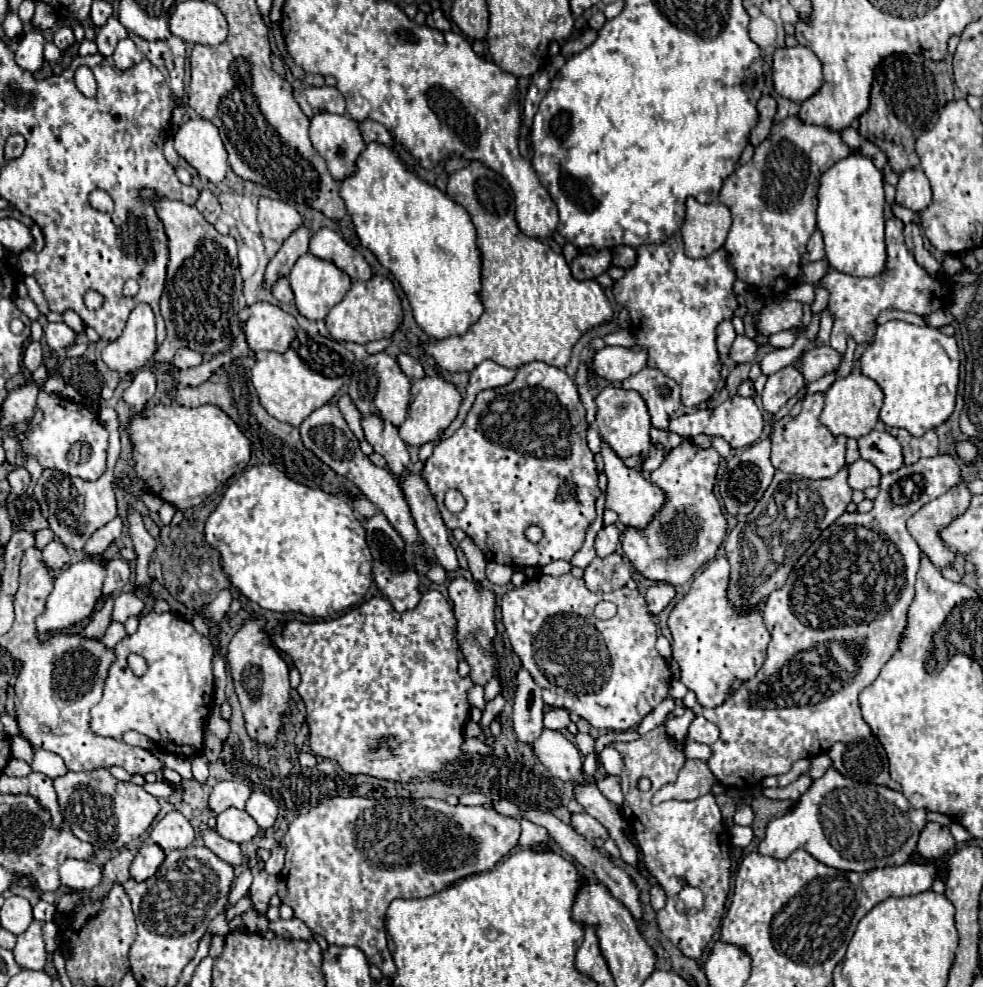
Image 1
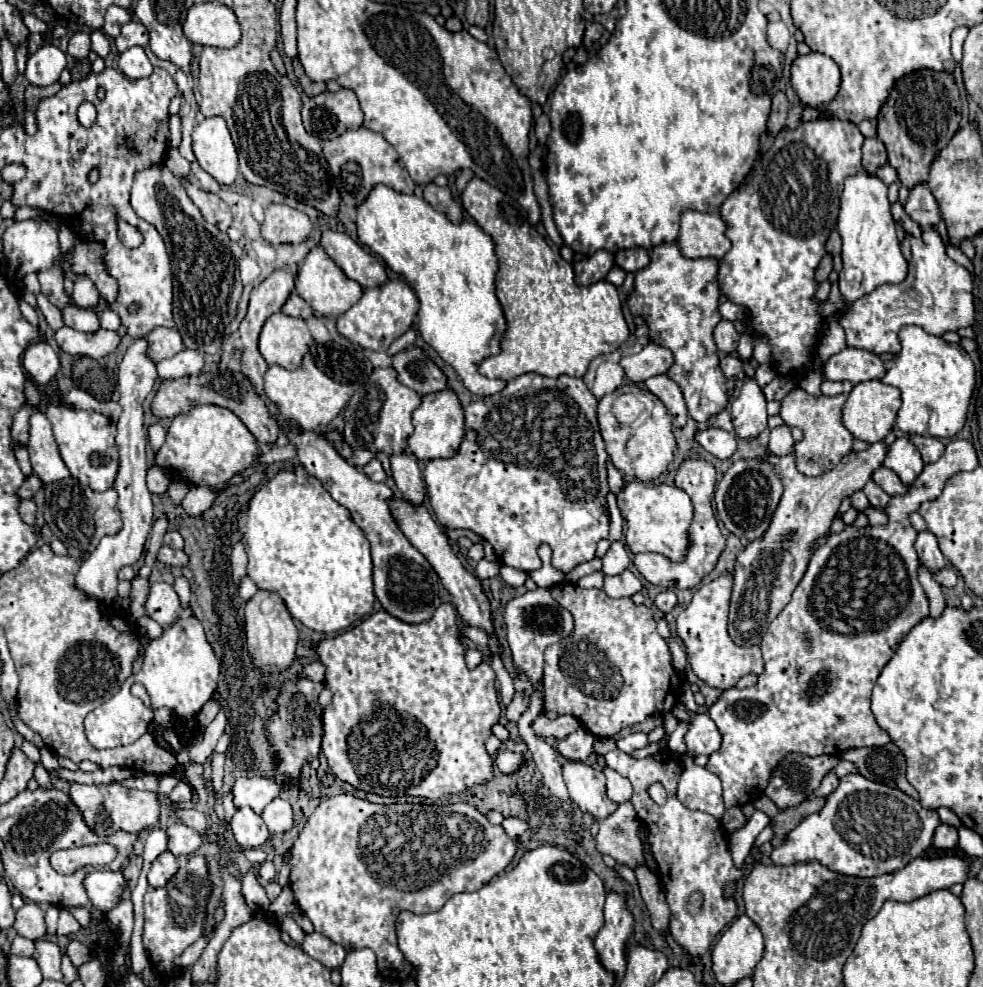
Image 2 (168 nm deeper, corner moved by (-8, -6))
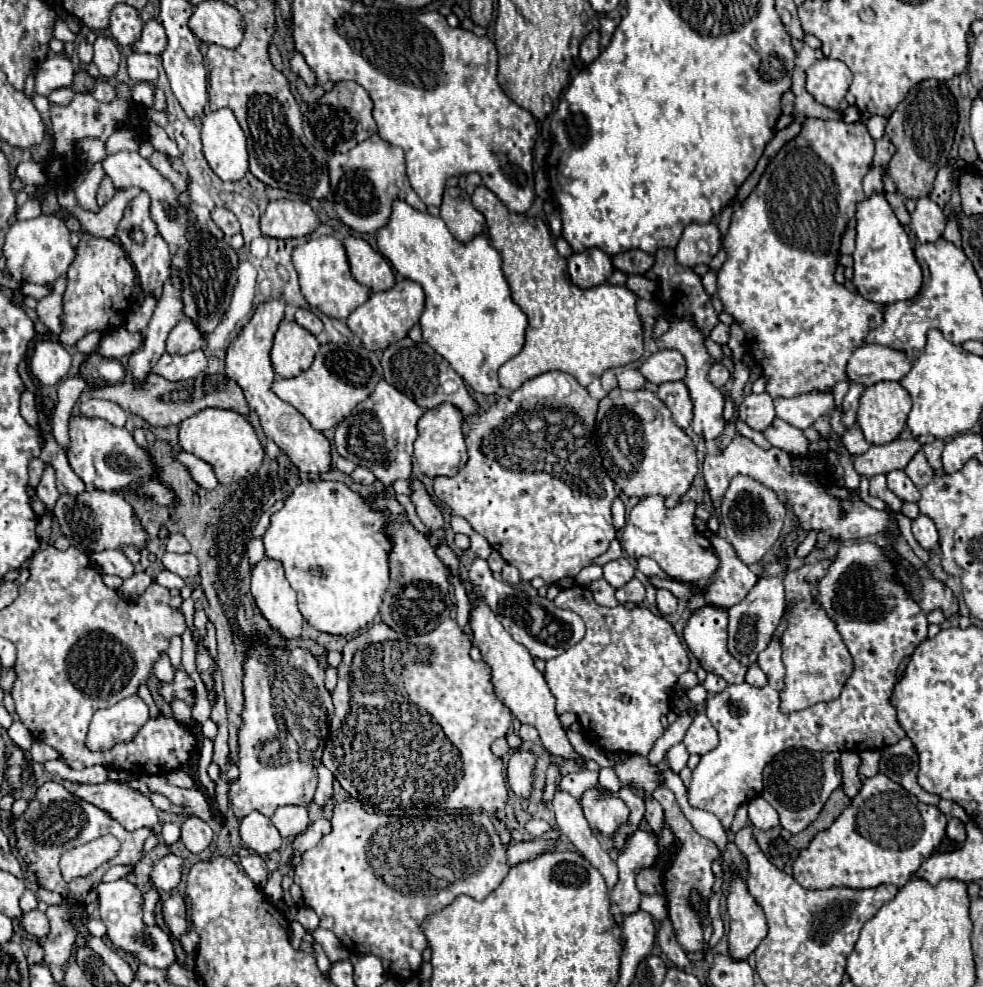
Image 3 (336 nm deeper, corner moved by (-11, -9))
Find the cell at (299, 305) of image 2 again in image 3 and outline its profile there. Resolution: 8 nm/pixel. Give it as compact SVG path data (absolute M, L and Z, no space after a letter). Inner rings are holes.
M299 309L297 315L295 315L295 321L297 321L301 327L305 327L309 333L313 333L313 335L319 335L319 333L323 331L321 319L319 319L313 311L309 311L309 309Z

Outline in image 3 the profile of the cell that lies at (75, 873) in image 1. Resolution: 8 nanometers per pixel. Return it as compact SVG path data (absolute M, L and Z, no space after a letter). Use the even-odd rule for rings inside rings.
M119 879L113 883L101 883L97 891L101 897L99 913L101 913L101 921L107 927L109 939L119 949L123 949L125 953L131 953L135 959L139 959L139 963L145 963L145 965L157 967L157 969L167 969L175 961L173 943L159 925L147 927L143 923L143 893L125 879Z

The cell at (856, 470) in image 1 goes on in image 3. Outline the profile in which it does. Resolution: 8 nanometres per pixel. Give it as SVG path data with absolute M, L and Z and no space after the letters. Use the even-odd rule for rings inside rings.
M891 471L887 473L887 485L889 489L901 499L901 501L919 501L919 489L915 487L915 483L905 475L905 471Z

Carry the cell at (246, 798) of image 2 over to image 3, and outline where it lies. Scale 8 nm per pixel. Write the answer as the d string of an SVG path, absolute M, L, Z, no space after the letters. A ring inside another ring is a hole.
M255 635L251 641L251 647L247 647L247 655L243 661L243 711L241 711L241 723L239 723L239 777L235 783L231 783L229 787L229 803L231 803L231 811L235 813L237 819L243 819L245 815L249 815L251 811L259 811L265 817L271 817L275 813L277 807L281 805L303 805L307 807L313 801L315 789L317 789L317 767L321 765L321 753L325 749L325 741L329 735L329 713L333 713L333 703L331 703L331 693L325 689L323 681L325 681L325 671L319 667L319 661L313 653L309 653L307 649L295 647L293 651L285 651L285 649L269 649L271 645L267 643L265 637Z

